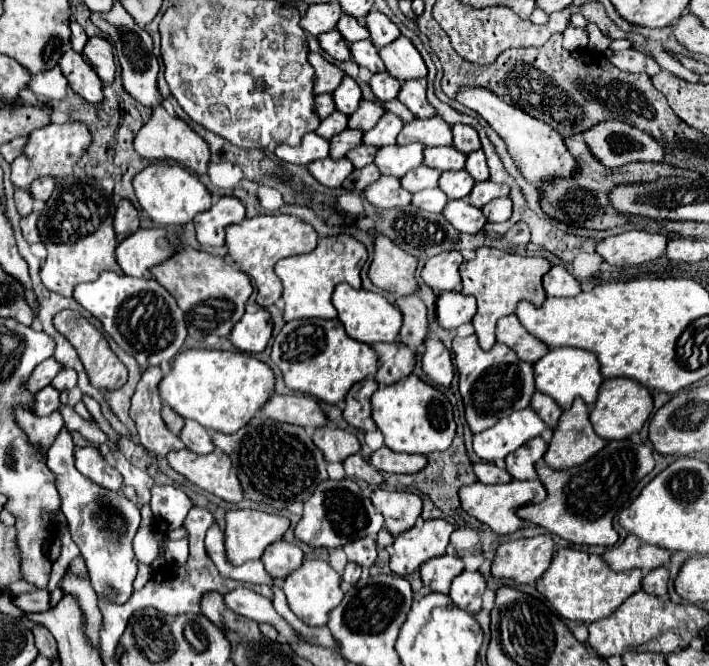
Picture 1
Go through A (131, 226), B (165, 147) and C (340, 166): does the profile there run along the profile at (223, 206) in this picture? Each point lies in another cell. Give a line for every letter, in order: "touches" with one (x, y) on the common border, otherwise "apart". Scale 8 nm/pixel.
A: apart
B: apart
C: apart

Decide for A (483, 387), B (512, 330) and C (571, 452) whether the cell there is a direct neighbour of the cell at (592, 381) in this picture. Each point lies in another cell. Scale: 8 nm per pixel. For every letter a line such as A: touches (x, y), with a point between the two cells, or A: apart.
A: touches (533, 377)
B: touches (542, 357)
C: touches (575, 399)

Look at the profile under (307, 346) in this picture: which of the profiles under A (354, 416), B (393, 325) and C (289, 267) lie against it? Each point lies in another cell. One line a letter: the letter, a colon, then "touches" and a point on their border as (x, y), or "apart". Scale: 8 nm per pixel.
A: touches (353, 384)
B: touches (351, 336)
C: touches (311, 317)

